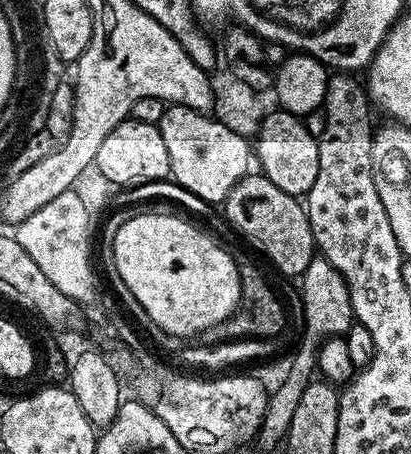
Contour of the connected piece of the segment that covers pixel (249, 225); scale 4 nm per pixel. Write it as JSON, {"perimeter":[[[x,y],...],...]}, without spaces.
{"perimeter":[[[250,172],[237,181],[223,203],[225,218],[250,242],[273,261],[281,274],[296,279],[305,273],[315,256],[315,243],[308,209],[300,197],[283,192],[260,172]]]}

